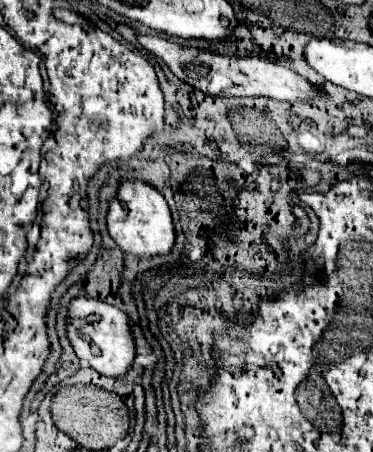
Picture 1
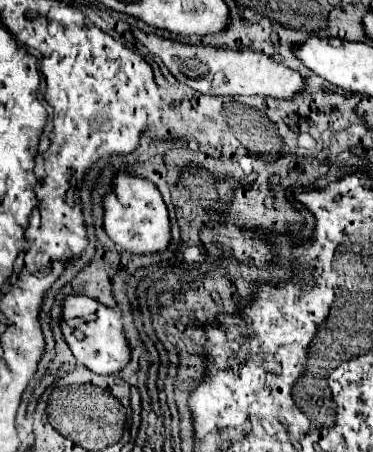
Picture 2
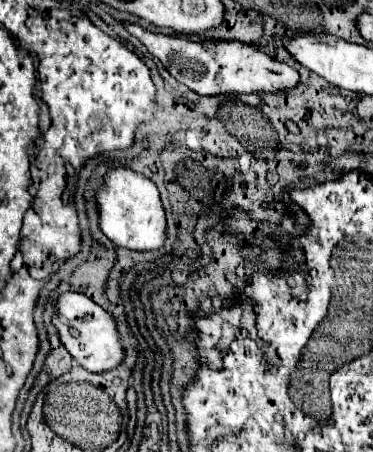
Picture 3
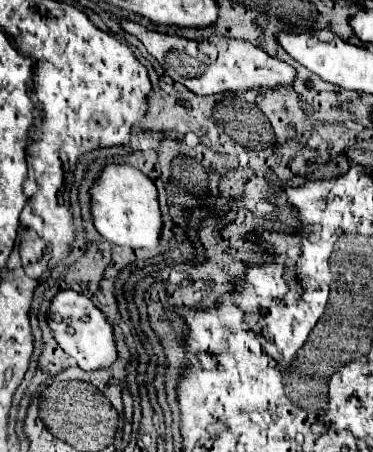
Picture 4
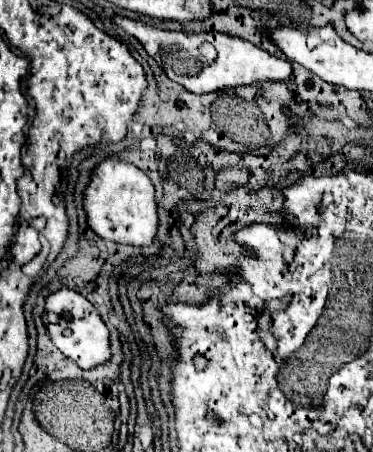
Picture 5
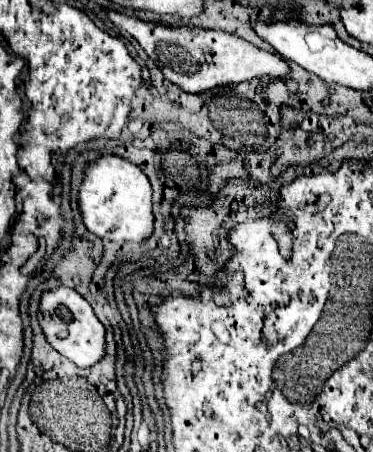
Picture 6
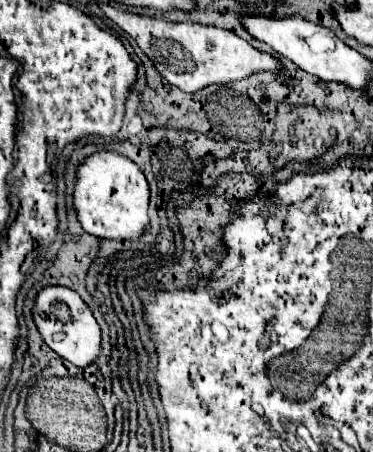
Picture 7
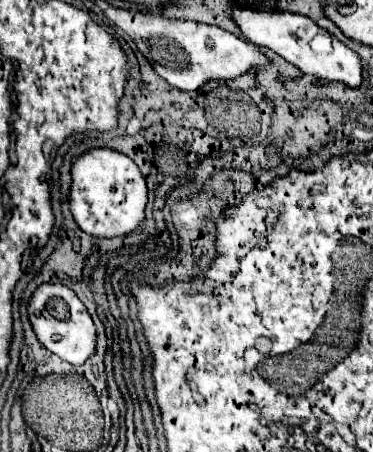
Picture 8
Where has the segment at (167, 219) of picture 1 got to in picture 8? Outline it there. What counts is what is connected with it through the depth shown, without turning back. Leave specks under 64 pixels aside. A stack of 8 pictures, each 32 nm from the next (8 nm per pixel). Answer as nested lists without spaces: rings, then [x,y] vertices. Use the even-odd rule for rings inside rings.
[[[96,148],[76,158],[72,166],[70,202],[72,216],[86,234],[96,238],[128,236],[146,220],[144,210],[148,204],[148,188],[138,166],[128,156],[108,148]]]

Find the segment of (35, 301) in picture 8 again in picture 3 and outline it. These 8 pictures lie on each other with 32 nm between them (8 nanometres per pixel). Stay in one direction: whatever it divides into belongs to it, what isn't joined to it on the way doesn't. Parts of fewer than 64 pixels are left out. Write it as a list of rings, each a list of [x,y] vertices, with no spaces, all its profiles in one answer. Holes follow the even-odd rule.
[[[68,292],[60,296],[58,318],[54,320],[54,326],[58,328],[60,340],[68,348],[68,352],[74,356],[74,360],[78,360],[78,364],[90,372],[98,372],[98,374],[110,372],[118,368],[126,358],[116,318],[112,316],[112,312],[104,310],[102,306],[98,306],[94,300],[90,300],[84,294]]]

